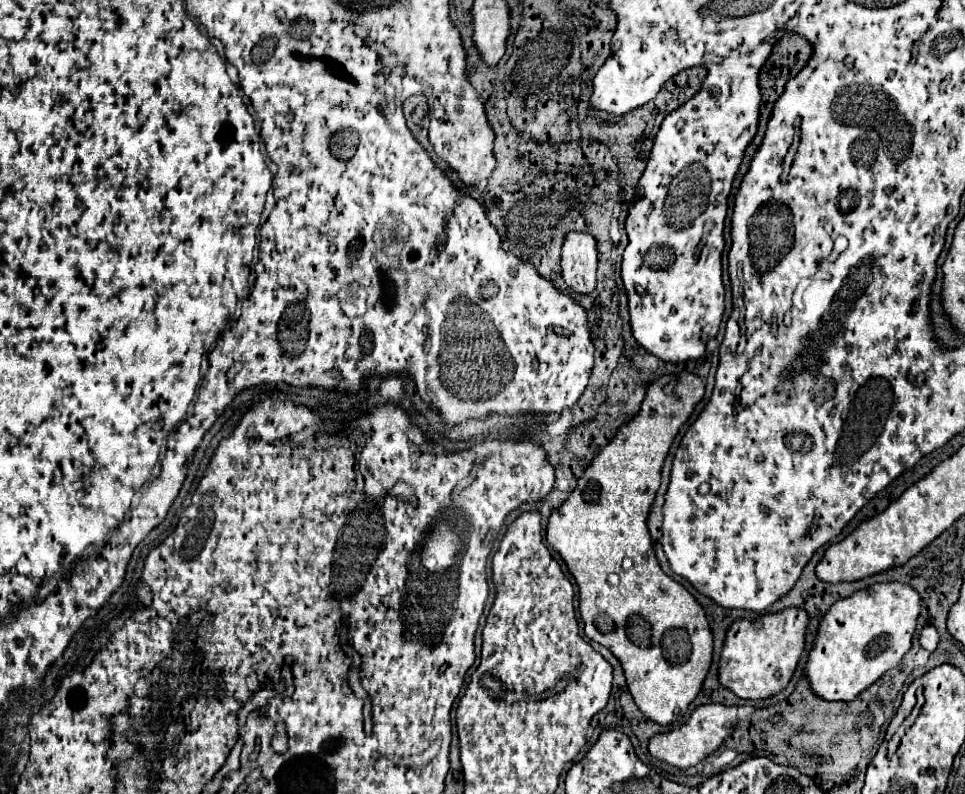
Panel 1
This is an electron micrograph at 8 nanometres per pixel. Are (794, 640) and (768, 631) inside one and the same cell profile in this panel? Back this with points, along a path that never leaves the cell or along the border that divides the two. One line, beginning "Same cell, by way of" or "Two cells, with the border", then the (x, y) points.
Same cell, by way of (781, 637)

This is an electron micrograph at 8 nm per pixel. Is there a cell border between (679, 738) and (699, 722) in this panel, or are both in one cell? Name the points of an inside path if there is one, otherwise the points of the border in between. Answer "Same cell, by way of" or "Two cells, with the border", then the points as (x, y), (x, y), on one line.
Same cell, by way of (694, 739)

